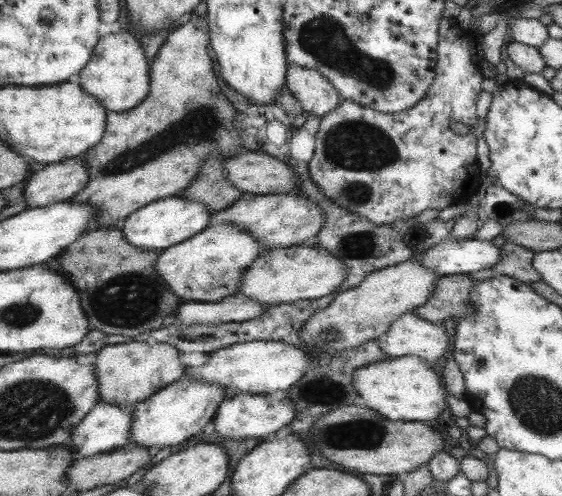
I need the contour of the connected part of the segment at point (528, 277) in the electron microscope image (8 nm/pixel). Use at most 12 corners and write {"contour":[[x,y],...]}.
{"contour":[[510,241],[499,248],[493,275],[541,280],[534,252]]}

